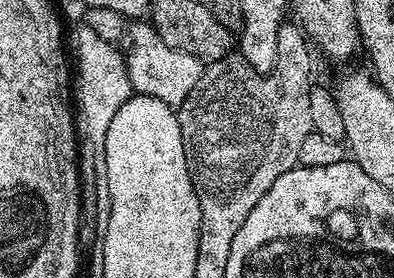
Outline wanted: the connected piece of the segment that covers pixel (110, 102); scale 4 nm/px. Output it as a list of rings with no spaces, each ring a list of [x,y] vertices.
[[[85,23],[73,31],[76,40],[76,99],[74,98],[74,124],[79,140],[92,152],[92,205],[96,208],[97,226],[103,227],[110,219],[110,179],[106,179],[106,131],[110,119],[118,115],[118,107],[134,96],[128,78],[126,57],[115,44],[102,39]]]

